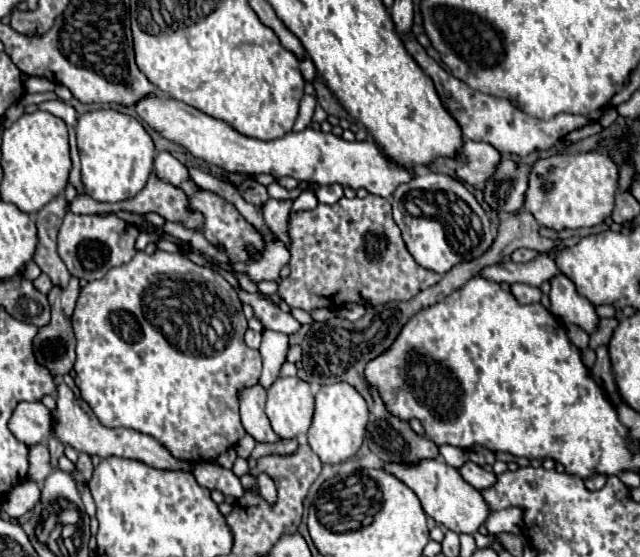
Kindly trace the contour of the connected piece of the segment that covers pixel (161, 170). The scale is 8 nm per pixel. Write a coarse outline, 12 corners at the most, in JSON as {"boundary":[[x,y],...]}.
{"boundary":[[168,151],[156,155],[154,173],[160,181],[180,185],[188,177],[184,163]]}

